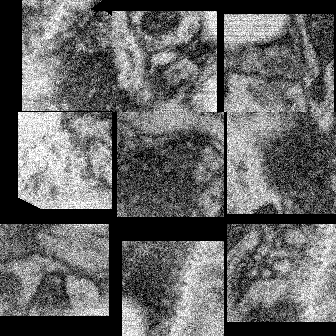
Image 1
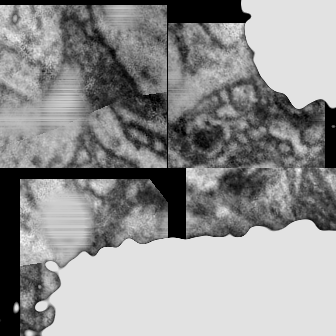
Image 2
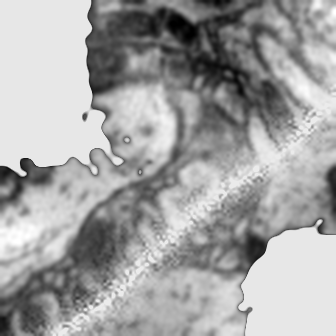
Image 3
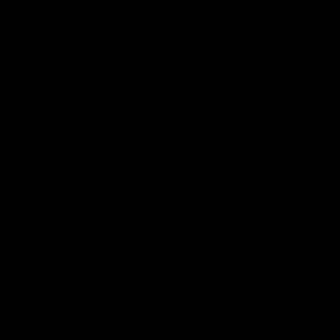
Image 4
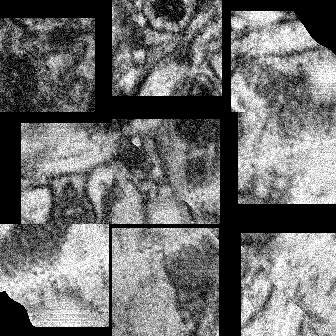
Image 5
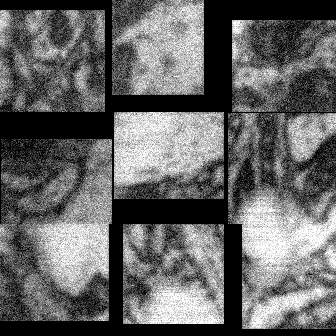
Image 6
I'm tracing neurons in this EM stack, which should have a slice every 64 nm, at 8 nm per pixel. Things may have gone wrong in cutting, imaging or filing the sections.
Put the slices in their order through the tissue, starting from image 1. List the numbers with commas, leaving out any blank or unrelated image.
1, 5, 6, 2, 3

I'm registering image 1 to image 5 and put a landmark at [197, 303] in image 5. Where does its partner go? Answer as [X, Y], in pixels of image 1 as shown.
[148, 310]

